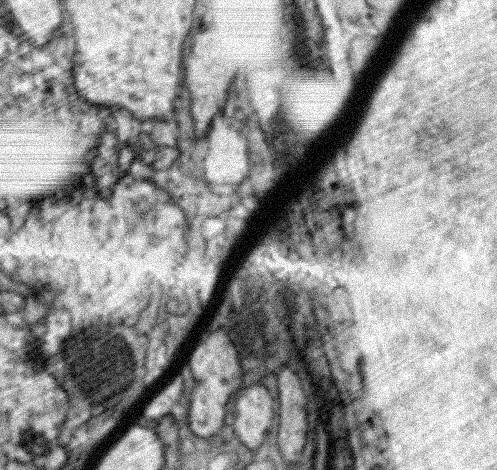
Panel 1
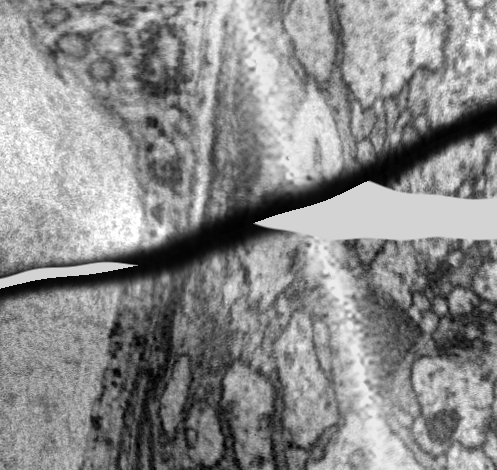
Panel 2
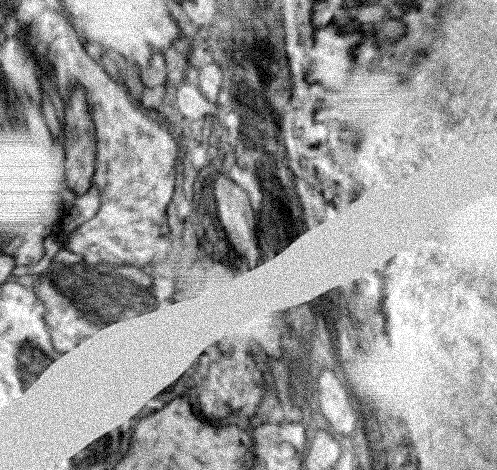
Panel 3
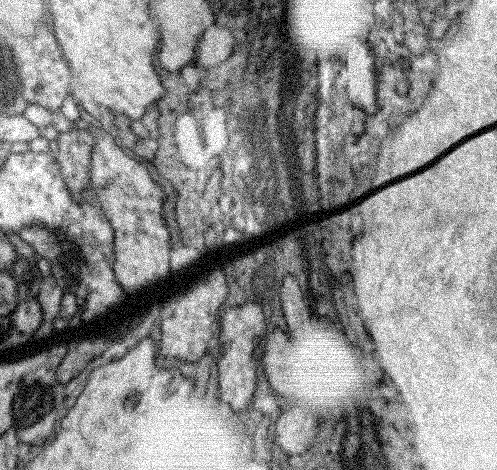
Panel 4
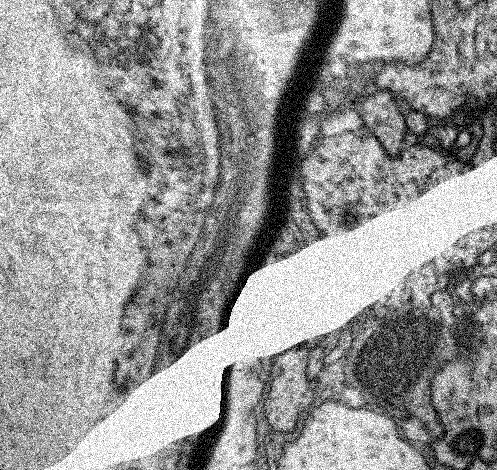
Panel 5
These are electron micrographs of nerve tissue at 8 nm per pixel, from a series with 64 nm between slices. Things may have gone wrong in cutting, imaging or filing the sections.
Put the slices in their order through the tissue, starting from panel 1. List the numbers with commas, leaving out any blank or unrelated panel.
1, 5, 2, 4, 3

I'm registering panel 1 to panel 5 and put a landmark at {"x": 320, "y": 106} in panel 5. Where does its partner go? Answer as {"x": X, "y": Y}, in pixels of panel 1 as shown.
{"x": 161, "y": 162}

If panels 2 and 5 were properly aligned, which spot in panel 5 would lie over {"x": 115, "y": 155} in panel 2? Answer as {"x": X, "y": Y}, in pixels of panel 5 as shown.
{"x": 109, "y": 133}

